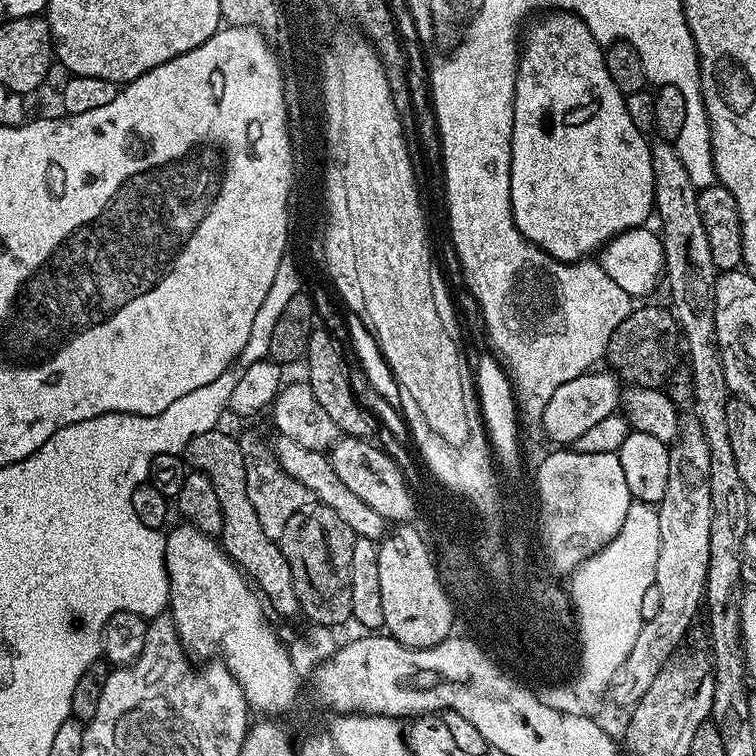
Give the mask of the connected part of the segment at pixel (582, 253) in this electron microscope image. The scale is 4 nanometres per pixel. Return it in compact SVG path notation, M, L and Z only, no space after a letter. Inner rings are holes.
M549 11L533 19L522 36L520 62L516 66L516 93L512 103L514 106L512 157L510 158L512 217L516 228L528 239L528 243L538 245L543 252L550 253L555 260L561 262L575 262L599 253L604 245L614 239L619 232L625 232L627 228L641 227L647 221L644 219L648 215L651 217L654 212L655 182L651 168L650 140L647 140L649 137L645 133L634 128L634 123L627 114L625 93L620 92L614 78L610 78L610 70L604 61L604 53L605 49L596 41L594 34L590 34L586 22L579 20L571 12Z

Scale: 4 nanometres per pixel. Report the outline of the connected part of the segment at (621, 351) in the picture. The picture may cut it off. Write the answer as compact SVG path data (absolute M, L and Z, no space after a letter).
M648 304L645 308L633 307L632 313L610 334L606 364L625 385L638 388L665 387L668 375L676 364L676 343L682 340L680 325L667 307L659 308L656 304Z

